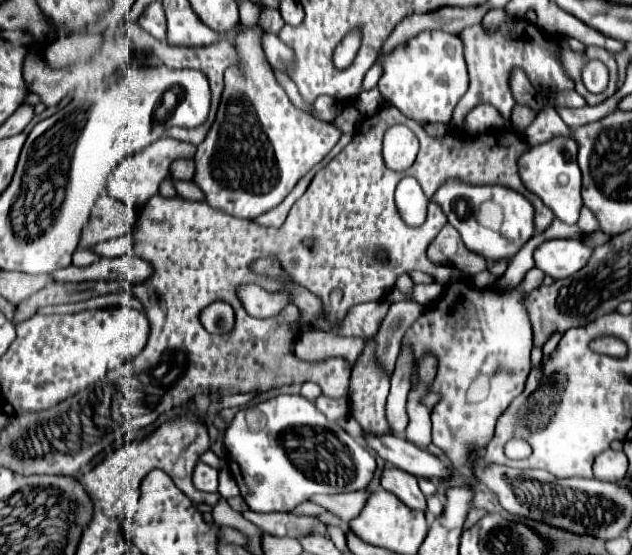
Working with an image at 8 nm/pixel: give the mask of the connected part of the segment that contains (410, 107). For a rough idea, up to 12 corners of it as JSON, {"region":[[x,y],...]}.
{"region":[[421,31],[381,55],[409,119],[449,123],[469,87],[463,41]]}

